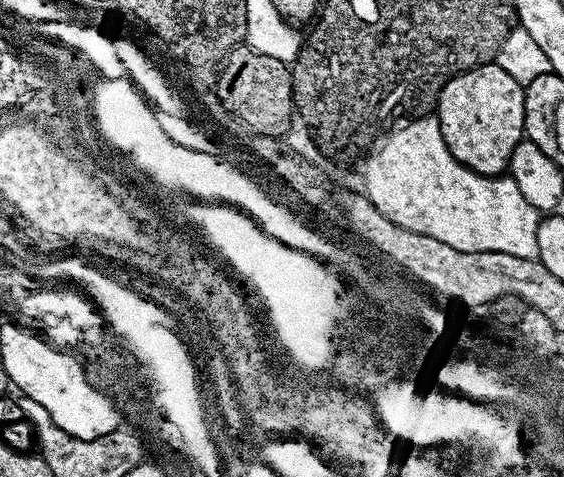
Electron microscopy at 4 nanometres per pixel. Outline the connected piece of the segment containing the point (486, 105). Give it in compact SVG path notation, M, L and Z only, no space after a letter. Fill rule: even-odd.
M497 62L474 68L438 98L435 115L441 123L441 133L451 150L451 154L460 164L467 166L480 176L500 176L509 167L509 159L526 135L525 130L525 88L511 74L503 70Z

